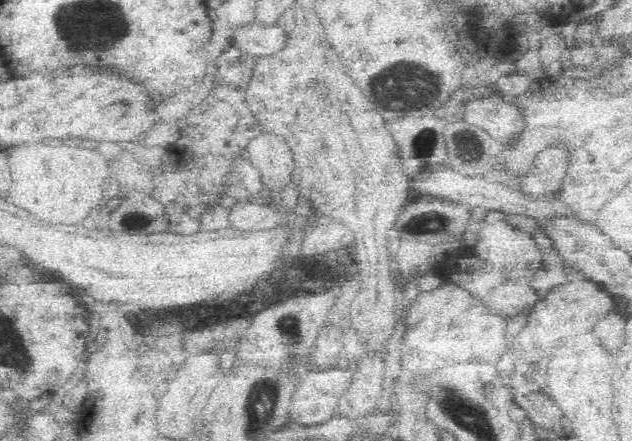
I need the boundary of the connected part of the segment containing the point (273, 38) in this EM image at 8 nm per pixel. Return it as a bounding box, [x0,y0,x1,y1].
[231,18,295,56]

